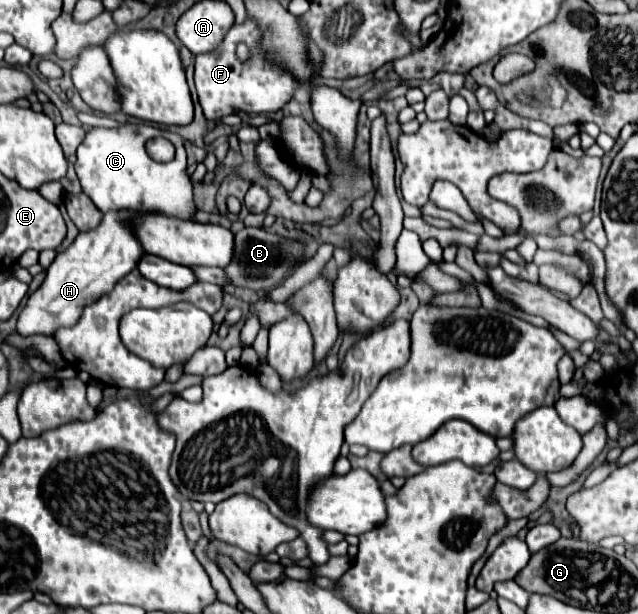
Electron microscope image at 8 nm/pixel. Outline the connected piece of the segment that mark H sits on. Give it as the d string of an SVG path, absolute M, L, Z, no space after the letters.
M111 210L111 212L107 212L95 230L81 232L65 252L57 254L53 264L47 268L47 276L45 276L41 288L29 296L25 308L19 314L17 332L21 336L35 336L35 334L53 336L53 330L57 330L57 326L73 326L73 322L77 318L81 318L81 310L85 306L89 306L89 302L93 302L93 298L101 298L101 294L107 294L109 290L113 290L113 286L125 274L129 274L133 268L137 268L137 262L143 256L143 248L137 242L137 238L133 236L129 224L125 224L125 220L129 220L133 214L137 214L137 212L133 212L133 210Z

